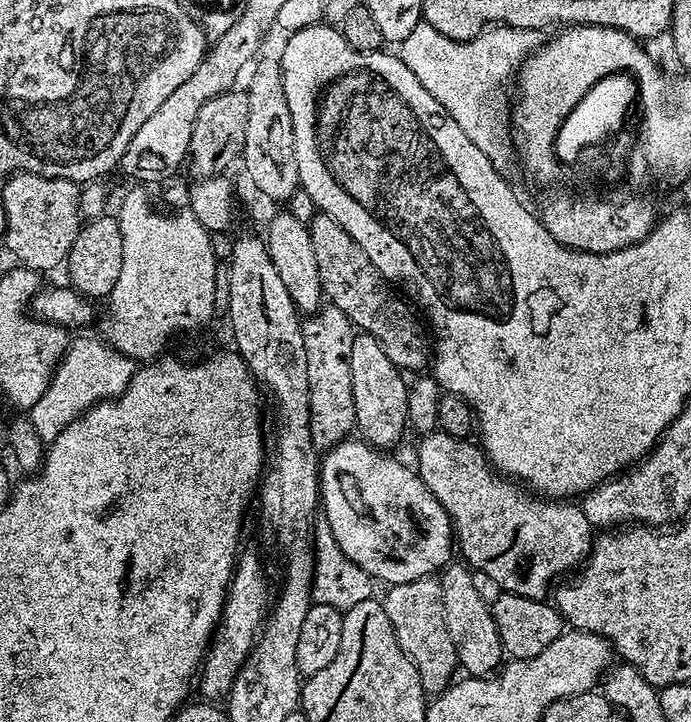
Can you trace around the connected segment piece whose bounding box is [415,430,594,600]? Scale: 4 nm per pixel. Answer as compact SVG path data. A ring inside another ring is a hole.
M433 430L421 435L419 440L415 467L418 469L420 482L429 488L434 498L438 498L438 502L452 519L454 540L458 545L459 555L461 552L465 556L463 559L467 567L494 578L501 592L544 600L547 597L548 580L540 573L540 568L544 572L556 572L559 568L573 567L572 569L575 569L588 559L588 555L592 552L594 529L579 503L533 494L527 487L498 474L496 469L489 464L483 448L473 441L472 445L471 439ZM508 528L516 528L516 533L508 536ZM540 544L548 544L548 549L545 550L541 560Z

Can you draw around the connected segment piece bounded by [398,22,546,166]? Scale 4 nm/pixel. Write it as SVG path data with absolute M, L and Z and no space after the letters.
M422 22L398 45L398 55L402 63L410 66L410 74L414 74L448 111L450 118L466 130L466 138L470 138L492 164L504 166L514 156L510 139L510 85L520 71L520 63L545 39L545 33L538 28L493 26L472 40L451 40Z

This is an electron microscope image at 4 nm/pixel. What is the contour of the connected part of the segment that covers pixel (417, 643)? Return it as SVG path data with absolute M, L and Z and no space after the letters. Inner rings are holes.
M423 576L414 582L391 585L387 591L388 593L382 596L386 618L390 618L390 626L394 626L398 646L402 646L414 670L418 670L422 690L426 694L443 692L449 684L453 683L457 675L455 672L458 672L458 661L456 647L450 638L450 630L446 630L446 614L442 610L442 590L439 579Z

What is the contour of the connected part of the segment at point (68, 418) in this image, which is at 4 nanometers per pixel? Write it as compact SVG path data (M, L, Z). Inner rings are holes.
M84 336L81 340L73 339L68 348L64 351L64 357L60 359L60 365L56 368L56 373L52 375L50 386L46 386L46 392L38 402L30 409L30 419L32 424L38 430L41 440L50 442L70 426L81 416L86 409L93 408L101 400L111 400L121 396L130 382L130 378L136 373L137 365L126 354L114 350L103 339L91 340L90 337Z

